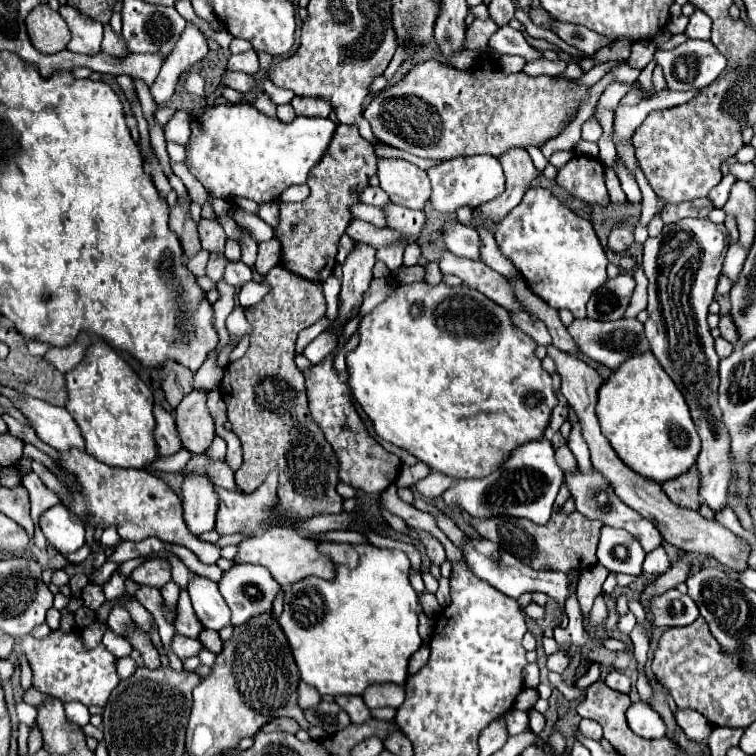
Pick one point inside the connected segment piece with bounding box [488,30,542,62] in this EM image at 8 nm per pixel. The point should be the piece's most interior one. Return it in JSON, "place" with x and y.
{"place":[504,41]}

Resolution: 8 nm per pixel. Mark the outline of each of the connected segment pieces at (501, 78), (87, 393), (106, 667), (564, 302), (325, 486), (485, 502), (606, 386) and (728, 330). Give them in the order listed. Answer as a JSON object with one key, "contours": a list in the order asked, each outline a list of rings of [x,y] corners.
{"contours":[[[[482,56],[470,70],[456,70],[428,60],[414,64],[400,82],[374,94],[364,110],[364,118],[370,122],[376,140],[420,158],[450,160],[456,156],[474,154],[492,154],[500,158],[510,148],[542,148],[548,140],[556,138],[580,110],[580,104],[588,98],[588,92],[590,88],[560,76],[528,76],[526,72],[504,74],[498,64],[490,64],[488,56]]],[[[102,338],[94,340],[94,344],[86,348],[84,360],[64,376],[68,388],[68,400],[64,408],[74,416],[74,422],[80,426],[82,438],[86,442],[86,452],[90,456],[96,456],[96,460],[118,468],[142,468],[156,458],[156,442],[152,436],[156,424],[152,416],[152,392],[112,346],[108,346]]],[[[54,630],[46,638],[26,636],[16,642],[12,658],[26,658],[32,668],[32,686],[62,702],[78,700],[86,706],[104,706],[110,698],[112,690],[120,684],[120,676],[116,672],[116,656],[106,650],[104,644],[88,650],[78,632]]],[[[530,188],[524,200],[500,222],[488,222],[498,250],[524,276],[534,294],[556,310],[570,310],[574,318],[586,318],[586,302],[606,282],[608,258],[588,218],[576,216],[550,190]]],[[[274,266],[262,280],[270,286],[270,292],[256,304],[244,308],[248,322],[254,326],[250,334],[250,346],[246,354],[238,362],[230,362],[224,370],[224,378],[220,384],[222,398],[228,406],[228,422],[232,424],[232,432],[242,442],[244,460],[236,470],[236,484],[244,494],[254,492],[268,476],[268,472],[278,470],[280,484],[278,484],[278,506],[276,512],[280,516],[294,516],[294,518],[310,518],[318,514],[338,514],[344,512],[344,500],[336,492],[338,480],[338,458],[334,450],[322,436],[322,428],[310,420],[308,400],[306,400],[306,386],[304,374],[294,364],[294,344],[298,332],[316,324],[326,314],[326,300],[322,286],[310,282],[302,276],[292,274],[282,266]]],[[[548,438],[538,442],[526,442],[512,450],[512,454],[496,468],[496,472],[484,478],[458,480],[456,486],[448,488],[442,498],[448,506],[458,506],[476,518],[490,516],[518,516],[532,522],[548,522],[552,514],[552,504],[558,496],[560,486],[564,484],[564,472],[554,460],[554,446]]],[[[650,350],[642,356],[632,356],[604,380],[598,390],[596,416],[602,434],[616,454],[640,476],[662,484],[680,476],[696,462],[700,436],[690,418],[688,404]]],[[[726,314],[726,316],[720,316],[718,328],[720,328],[720,336],[722,336],[724,340],[732,342],[734,346],[738,344],[738,332],[736,332],[736,326],[734,326],[734,322],[732,322],[732,318],[730,318],[728,314]]]]}

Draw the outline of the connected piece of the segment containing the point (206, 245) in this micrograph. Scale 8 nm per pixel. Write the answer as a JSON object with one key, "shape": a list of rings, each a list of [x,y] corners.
{"shape":[[[204,220],[198,224],[198,232],[200,232],[200,244],[204,250],[208,250],[210,254],[224,254],[224,242],[226,242],[226,234],[224,228],[218,224],[218,220]]]}

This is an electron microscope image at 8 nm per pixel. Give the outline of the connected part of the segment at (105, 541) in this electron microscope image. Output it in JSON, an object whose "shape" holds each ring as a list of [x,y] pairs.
{"shape":[[[110,526],[103,531],[103,534],[100,539],[100,543],[102,543],[104,546],[115,547],[120,542],[121,542],[121,538],[115,526]]]}

